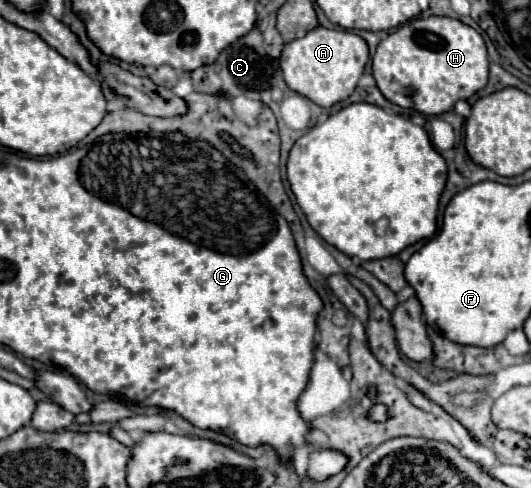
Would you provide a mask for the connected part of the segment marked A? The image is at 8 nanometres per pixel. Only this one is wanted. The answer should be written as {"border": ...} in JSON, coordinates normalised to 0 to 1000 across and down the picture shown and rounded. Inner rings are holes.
{"border":[[[608,53],[586,61],[574,78],[537,90],[525,119],[540,176],[612,221],[646,209],[665,193],[691,123],[695,98],[680,74],[653,61],[620,61]]]}

